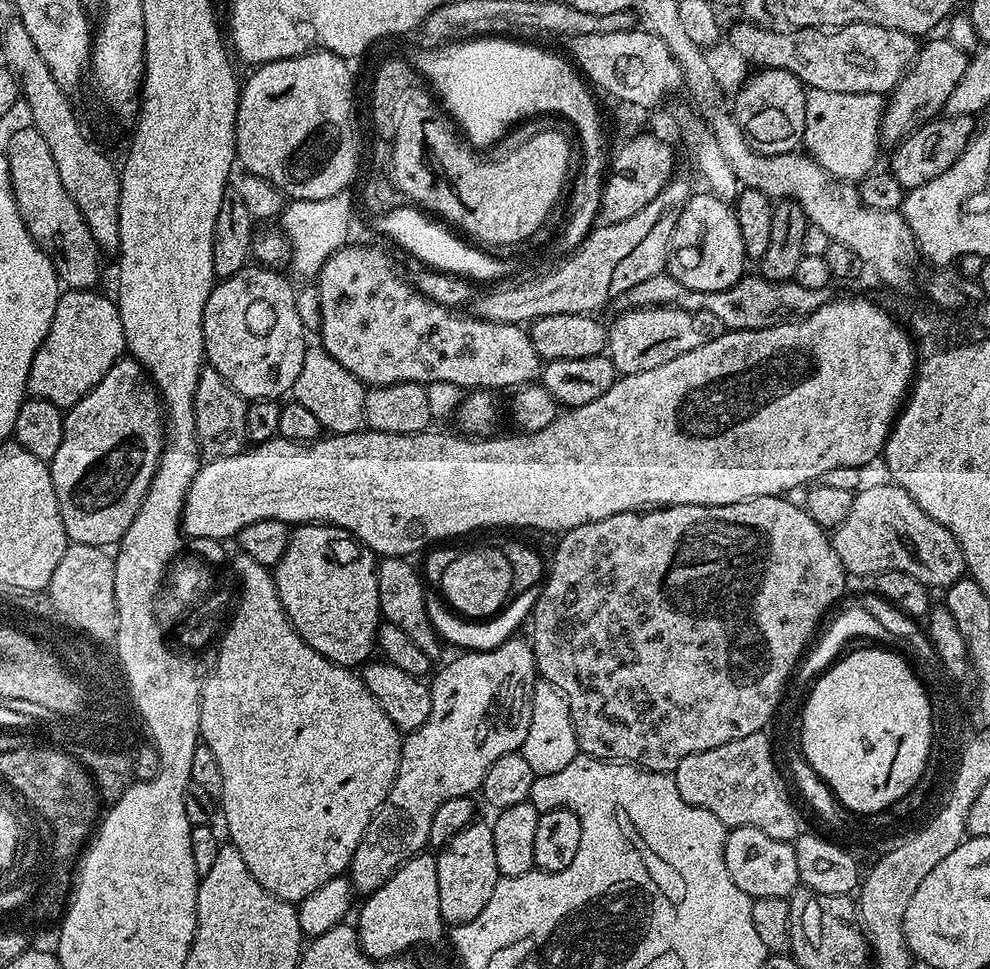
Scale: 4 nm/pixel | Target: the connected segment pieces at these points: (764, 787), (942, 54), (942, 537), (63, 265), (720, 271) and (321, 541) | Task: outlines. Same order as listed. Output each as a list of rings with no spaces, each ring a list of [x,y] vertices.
[[[769,733],[746,734],[746,738],[738,738],[734,742],[682,758],[674,773],[678,794],[682,794],[687,804],[710,810],[710,814],[718,814],[718,818],[729,829],[757,828],[770,834],[770,838],[792,842],[800,835],[802,825],[776,773],[775,763]]]
[[[947,38],[932,40],[919,49],[918,55],[908,67],[908,72],[897,82],[887,97],[884,116],[880,119],[880,138],[885,145],[895,146],[921,124],[937,119],[944,112],[944,106],[954,86],[966,74],[969,53],[963,52]]]
[[[885,482],[868,486],[853,495],[846,522],[830,536],[845,573],[875,578],[886,570],[902,570],[902,574],[918,578],[918,582],[930,590],[946,590],[965,575],[964,555],[946,526],[934,522],[934,518],[896,484]]]
[[[31,126],[20,128],[9,138],[6,155],[12,193],[20,217],[37,246],[52,259],[54,270],[60,275],[61,285],[68,290],[95,289],[96,279],[100,276],[102,253],[74,198],[66,194],[62,178],[58,178],[58,166],[54,166],[54,157],[50,154],[50,146],[46,146],[46,138],[42,138],[42,134],[38,134],[38,130]]]
[[[707,190],[697,191],[686,202],[682,218],[672,235],[668,251],[667,275],[690,290],[713,292],[734,286],[746,275],[742,230],[738,230],[736,209],[731,203]]]
[[[318,523],[293,527],[288,546],[274,566],[278,598],[282,602],[288,621],[296,627],[296,633],[315,652],[344,668],[355,669],[363,665],[376,648],[376,630],[382,623],[376,581],[377,567],[378,560],[372,549],[365,548],[345,528]]]

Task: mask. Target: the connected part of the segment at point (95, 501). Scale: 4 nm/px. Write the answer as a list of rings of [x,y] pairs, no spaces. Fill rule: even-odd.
[[[121,358],[114,366],[110,366],[102,382],[98,382],[98,386],[90,390],[90,394],[67,409],[62,446],[58,446],[58,454],[54,454],[50,461],[54,494],[58,498],[62,526],[69,541],[102,549],[119,545],[126,530],[130,530],[130,522],[134,522],[134,514],[138,514],[150,490],[150,482],[154,478],[163,450],[162,401],[156,386],[147,375],[142,374],[137,360]]]

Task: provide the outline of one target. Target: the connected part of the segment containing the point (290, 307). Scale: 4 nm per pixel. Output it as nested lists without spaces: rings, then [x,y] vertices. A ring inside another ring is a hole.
[[[249,266],[243,268],[241,272],[236,272],[233,276],[225,276],[213,287],[210,298],[204,307],[204,354],[207,363],[230,385],[238,395],[244,397],[245,401],[254,400],[274,400],[279,401],[280,396],[287,397],[292,391],[294,382],[298,378],[298,370],[302,370],[302,358],[306,341],[304,341],[304,320],[300,317],[300,312],[296,309],[296,292],[292,289],[292,284],[284,276],[279,276],[279,271],[268,266]]]

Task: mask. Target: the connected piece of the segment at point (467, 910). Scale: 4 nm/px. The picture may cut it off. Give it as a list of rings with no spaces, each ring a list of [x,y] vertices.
[[[473,822],[467,824],[450,842],[439,849],[436,856],[438,866],[438,902],[442,910],[445,925],[465,924],[486,907],[494,886],[502,878],[498,862],[494,859],[494,834],[491,823]]]

